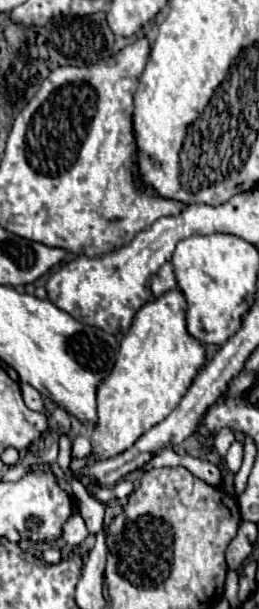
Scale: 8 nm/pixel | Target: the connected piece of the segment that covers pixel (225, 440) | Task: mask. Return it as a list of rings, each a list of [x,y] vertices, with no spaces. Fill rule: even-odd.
[[[222,428],[218,434],[216,434],[216,440],[214,440],[214,446],[218,450],[218,454],[227,454],[228,446],[234,442],[234,432],[230,432],[230,428]]]

